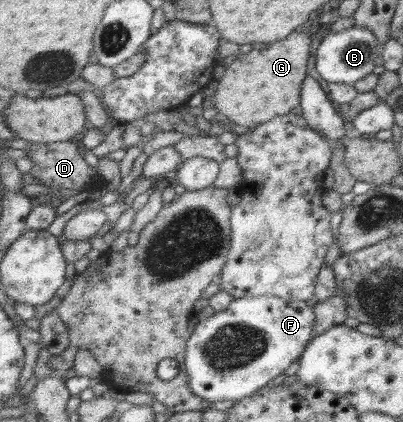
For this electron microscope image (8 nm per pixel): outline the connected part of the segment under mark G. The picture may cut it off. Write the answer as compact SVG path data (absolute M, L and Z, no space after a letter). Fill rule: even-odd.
M305 31L293 32L282 42L269 44L268 48L262 50L245 49L219 81L213 101L220 115L226 115L236 124L256 128L300 107L305 79L310 78L311 51L314 51L313 39Z

